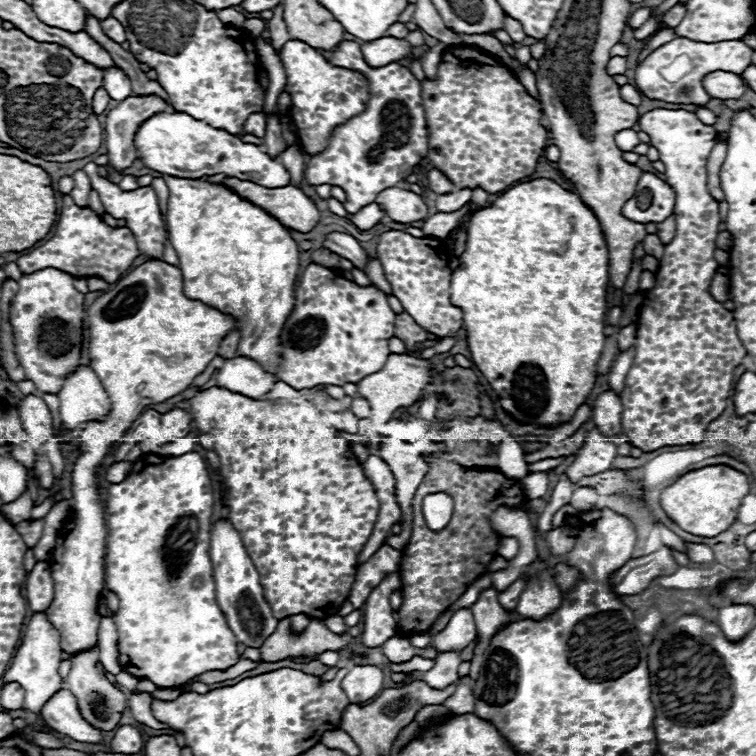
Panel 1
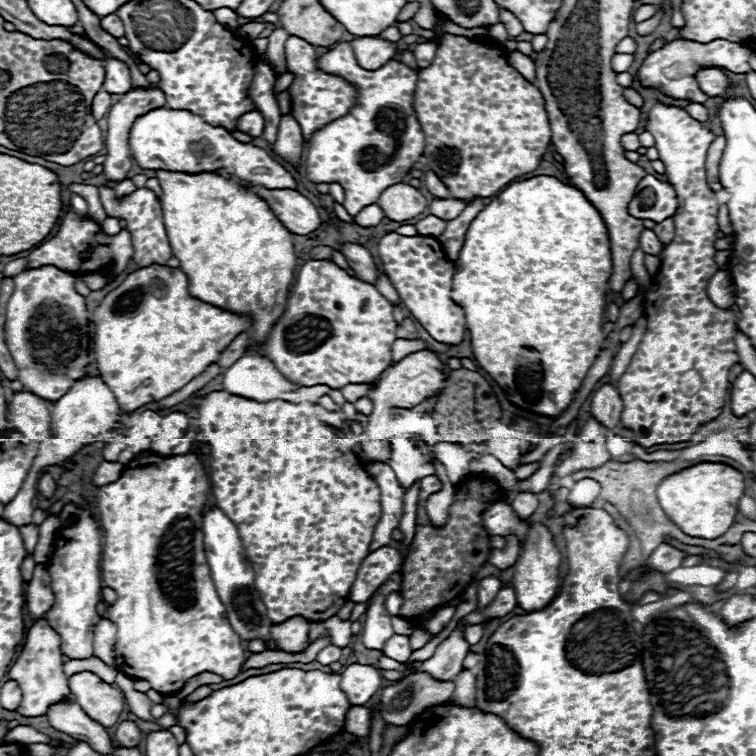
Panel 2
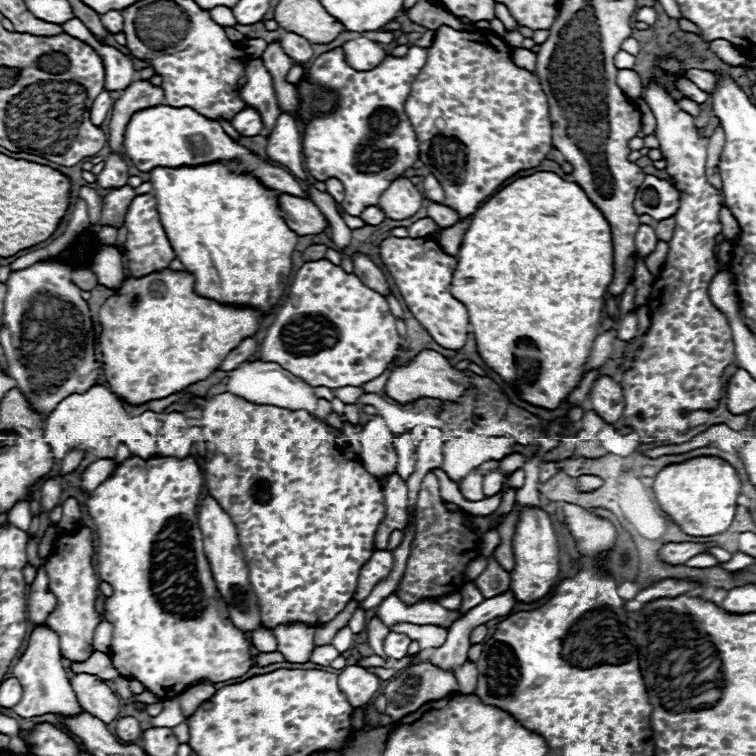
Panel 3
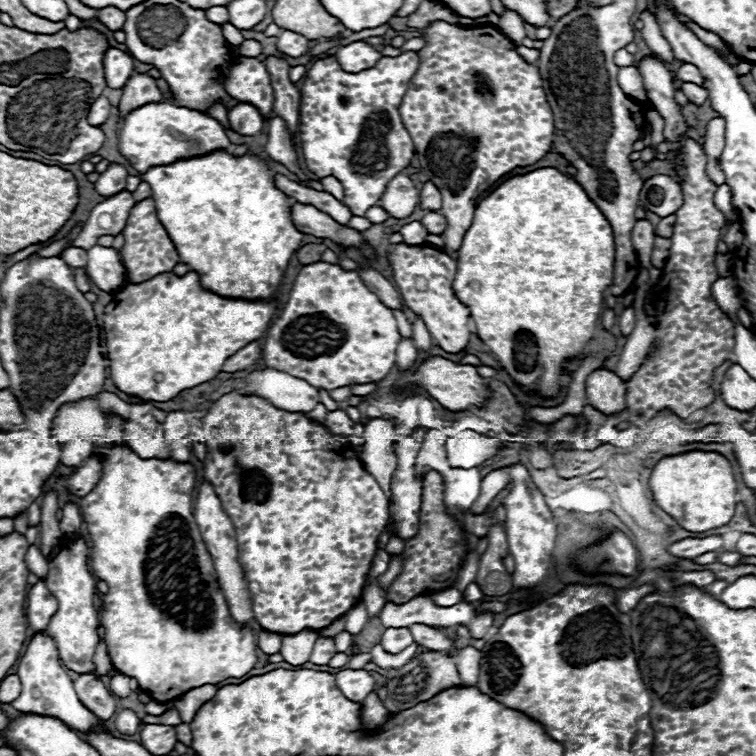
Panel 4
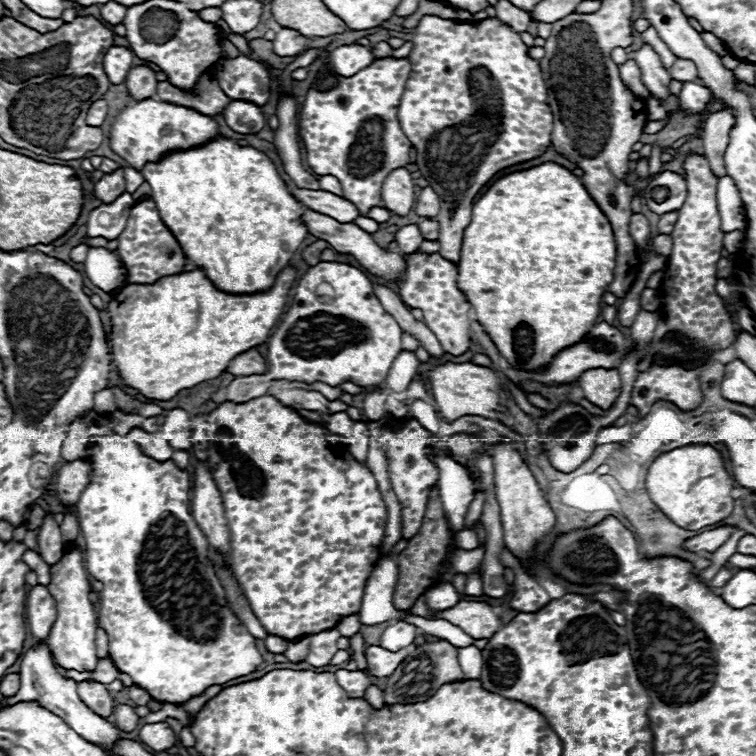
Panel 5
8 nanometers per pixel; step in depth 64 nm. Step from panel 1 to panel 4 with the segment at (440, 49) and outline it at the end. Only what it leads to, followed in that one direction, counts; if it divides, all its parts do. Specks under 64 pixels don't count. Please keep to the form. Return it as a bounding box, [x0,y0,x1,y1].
[298,50,420,216]

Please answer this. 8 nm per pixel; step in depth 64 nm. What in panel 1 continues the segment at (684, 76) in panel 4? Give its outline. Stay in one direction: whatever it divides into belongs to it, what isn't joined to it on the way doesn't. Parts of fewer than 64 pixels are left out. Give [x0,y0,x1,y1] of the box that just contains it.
[704,70,748,100]

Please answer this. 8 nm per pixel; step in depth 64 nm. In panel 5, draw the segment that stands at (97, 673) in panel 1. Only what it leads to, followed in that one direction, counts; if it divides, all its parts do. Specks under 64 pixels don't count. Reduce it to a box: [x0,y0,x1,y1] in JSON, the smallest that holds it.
[76,680,114,718]

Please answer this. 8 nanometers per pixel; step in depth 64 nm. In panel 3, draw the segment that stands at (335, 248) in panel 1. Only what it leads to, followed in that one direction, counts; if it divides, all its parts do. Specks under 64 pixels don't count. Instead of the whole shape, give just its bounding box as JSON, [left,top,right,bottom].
[350,252,390,294]

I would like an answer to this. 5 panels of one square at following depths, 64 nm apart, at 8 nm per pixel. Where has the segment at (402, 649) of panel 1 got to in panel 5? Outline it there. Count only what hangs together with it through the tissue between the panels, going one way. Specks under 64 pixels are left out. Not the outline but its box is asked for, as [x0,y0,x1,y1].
[380,622,416,652]

